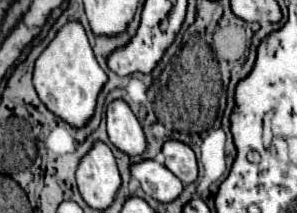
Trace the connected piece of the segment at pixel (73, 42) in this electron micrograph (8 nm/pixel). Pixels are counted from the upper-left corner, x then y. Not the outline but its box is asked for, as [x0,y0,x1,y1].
[33,22,107,128]

